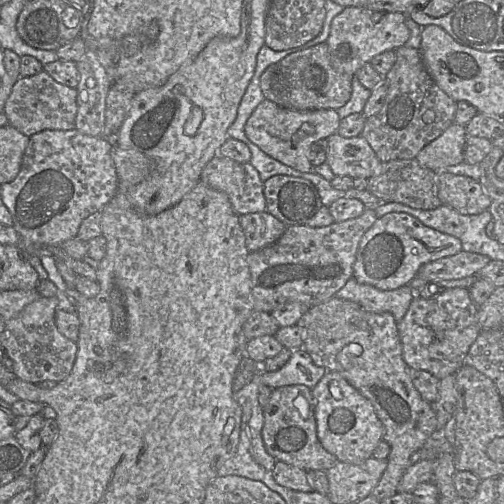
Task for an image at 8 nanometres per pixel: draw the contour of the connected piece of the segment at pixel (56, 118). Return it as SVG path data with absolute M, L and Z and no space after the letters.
M45 71L20 77L5 102L4 113L9 125L28 137L43 130L71 130L76 127L77 91L58 83Z

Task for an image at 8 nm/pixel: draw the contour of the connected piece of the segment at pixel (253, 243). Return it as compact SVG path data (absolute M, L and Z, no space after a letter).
M256 212L240 215L240 225L249 252L256 252L276 242L287 226L269 212Z

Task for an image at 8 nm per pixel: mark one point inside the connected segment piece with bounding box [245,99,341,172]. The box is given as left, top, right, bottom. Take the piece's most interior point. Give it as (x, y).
(286, 135)

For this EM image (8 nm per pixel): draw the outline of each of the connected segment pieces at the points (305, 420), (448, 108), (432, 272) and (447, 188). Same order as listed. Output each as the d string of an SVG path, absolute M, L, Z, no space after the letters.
M289 385L273 389L269 404L263 408L262 438L267 452L276 459L303 470L327 471L339 460L320 443L317 435L315 399L306 385Z
M403 45L395 50L396 61L383 80L388 83L385 102L376 115L370 116L360 136L364 137L382 163L414 159L431 141L439 137L453 122L456 103L435 83L428 73L420 50Z
M461 250L455 255L446 256L423 265L416 277L422 285L439 280L461 279L475 276L491 259L488 256Z
M440 171L437 173L437 189L443 205L464 215L482 213L490 206L490 197L482 185L469 176Z

